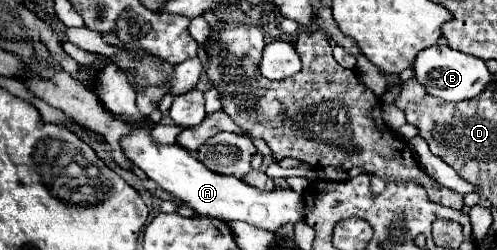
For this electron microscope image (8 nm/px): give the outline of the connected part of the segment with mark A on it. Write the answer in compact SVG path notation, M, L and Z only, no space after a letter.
M134 130L132 134L122 138L124 154L162 190L180 198L186 206L190 206L200 216L210 216L218 220L242 220L256 228L276 232L286 224L296 224L302 220L304 200L292 188L274 188L270 192L254 188L236 176L222 176L218 172L210 172L200 160L196 160L182 146L160 146L150 140L148 130Z

